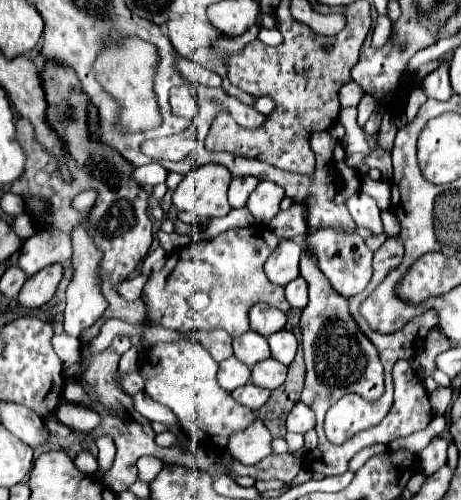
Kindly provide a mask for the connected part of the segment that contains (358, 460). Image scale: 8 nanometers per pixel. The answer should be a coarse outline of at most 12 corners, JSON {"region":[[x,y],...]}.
{"region":[[374,444],[358,452],[349,463],[356,472],[387,445]]}

